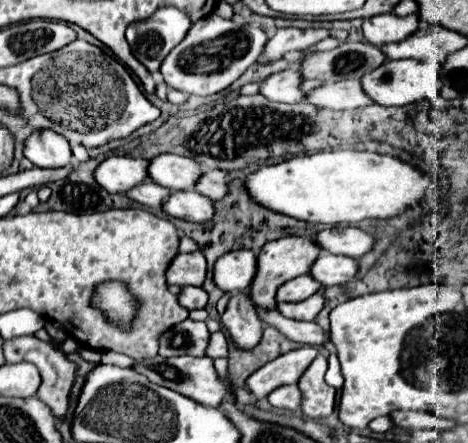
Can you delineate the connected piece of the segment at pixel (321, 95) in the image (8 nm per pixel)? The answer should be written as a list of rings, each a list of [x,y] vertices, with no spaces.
[[[341,80],[341,82],[323,84],[315,92],[309,92],[307,102],[331,110],[347,110],[347,108],[361,108],[361,106],[375,104],[363,92],[359,80]]]

